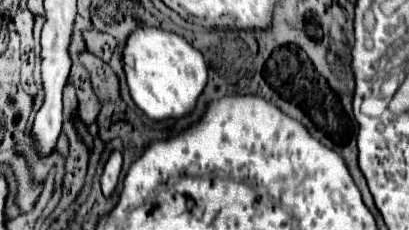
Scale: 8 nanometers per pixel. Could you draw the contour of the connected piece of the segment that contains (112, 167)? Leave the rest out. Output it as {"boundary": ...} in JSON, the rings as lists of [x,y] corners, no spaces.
{"boundary":[[[113,150],[111,156],[107,158],[105,162],[105,168],[103,168],[103,174],[101,174],[101,190],[107,198],[111,198],[115,186],[117,186],[117,178],[121,174],[121,152],[119,150]]]}

